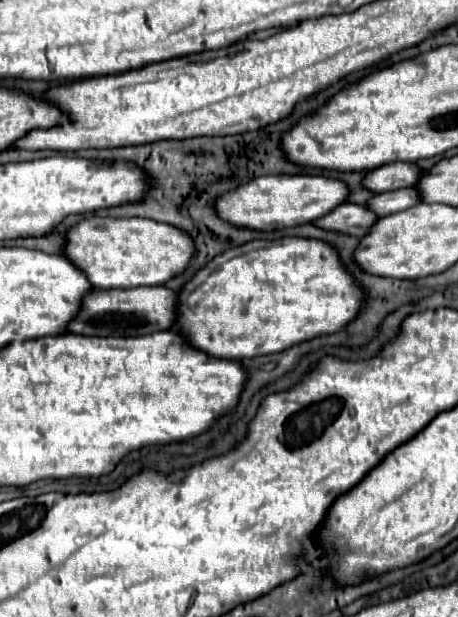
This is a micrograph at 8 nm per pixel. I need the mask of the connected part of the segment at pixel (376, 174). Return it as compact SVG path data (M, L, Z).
M393 162L389 166L379 166L377 170L371 170L363 178L363 188L367 188L373 194L399 190L415 186L419 180L419 168L415 164L407 162Z

